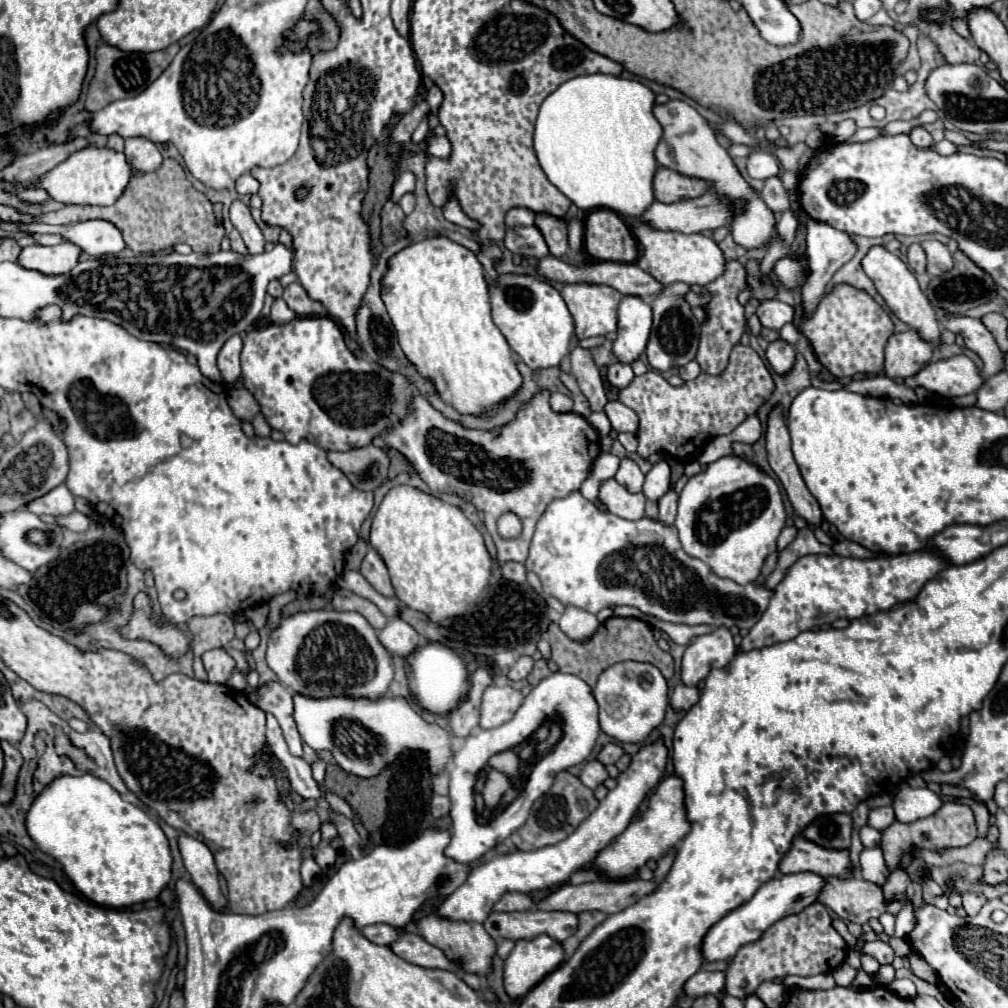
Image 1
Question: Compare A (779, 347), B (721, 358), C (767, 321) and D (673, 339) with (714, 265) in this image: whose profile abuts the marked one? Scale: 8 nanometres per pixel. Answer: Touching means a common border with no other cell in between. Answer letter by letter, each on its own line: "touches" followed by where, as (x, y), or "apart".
A: apart
B: touches (715, 279)
C: apart
D: touches (679, 281)

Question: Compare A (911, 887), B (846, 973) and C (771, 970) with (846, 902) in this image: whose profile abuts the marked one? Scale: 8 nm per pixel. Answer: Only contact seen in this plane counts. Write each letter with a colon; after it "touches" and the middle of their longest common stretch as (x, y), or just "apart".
A: touches (893, 898)
B: apart
C: touches (827, 907)

